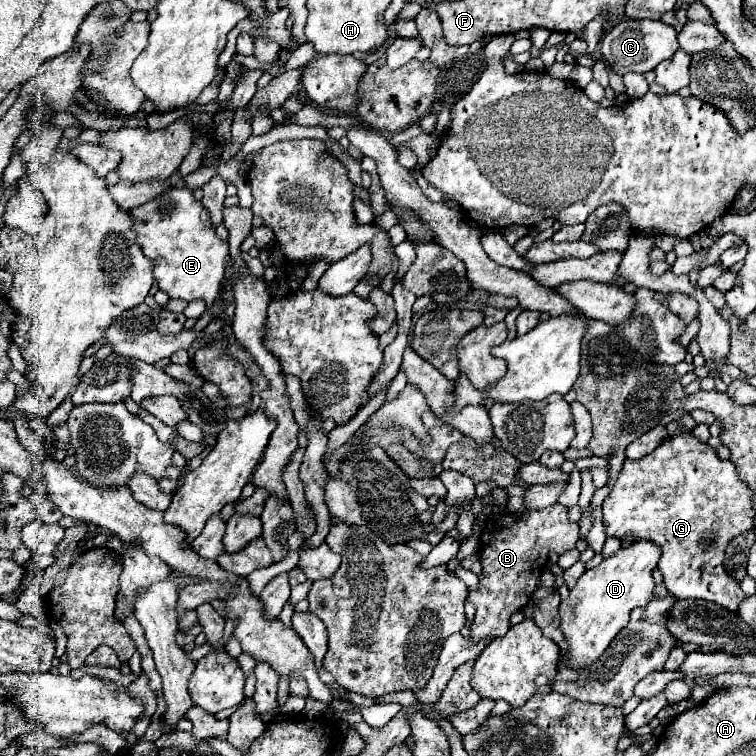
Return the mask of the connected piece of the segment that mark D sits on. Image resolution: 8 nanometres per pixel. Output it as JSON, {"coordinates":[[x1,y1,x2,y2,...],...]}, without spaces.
{"coordinates":[[634,540,632,546,620,548,612,556,604,558,596,568,586,570,580,576,578,584,570,590,570,596,566,600,562,600,562,604,560,604,560,618,562,618,560,628,568,640,568,646,570,646,570,650,566,654,570,668,582,670,588,664,592,664,594,660,598,660,604,654,604,650,608,648,608,644,614,640,614,636,628,624,630,612,640,604,646,606,654,598,654,586,656,584,652,578,652,570,656,568,660,556,662,556,662,552,656,544,652,544,648,540]]}

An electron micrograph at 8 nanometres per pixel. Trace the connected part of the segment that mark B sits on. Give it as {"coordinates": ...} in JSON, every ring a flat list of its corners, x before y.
{"coordinates":[[554,504,544,510,530,510,526,516,494,514,488,518,482,532,480,564,482,576,476,590,470,590,468,600,476,606,476,616,470,626,470,640,492,642,504,636,510,628,510,616,526,606,532,592,540,584,540,572,544,570,548,556,564,554,576,546,580,526,568,520,568,508]]}

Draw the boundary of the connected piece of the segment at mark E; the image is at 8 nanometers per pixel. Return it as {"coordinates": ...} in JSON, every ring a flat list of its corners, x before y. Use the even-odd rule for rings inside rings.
{"coordinates":[[168,188,168,192,162,192,160,196,162,198,154,198,128,210,128,216,134,222,136,242,144,256,152,262,160,290,164,290,170,298,182,298,188,302,204,298,206,306,212,306,226,270,228,242,216,236,208,210,202,202,194,200,190,190]]}

